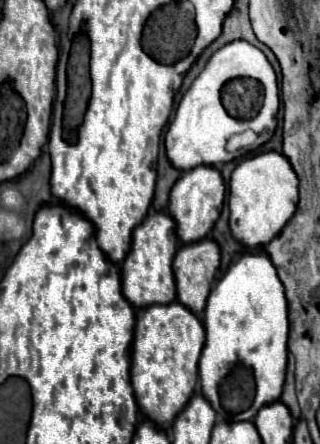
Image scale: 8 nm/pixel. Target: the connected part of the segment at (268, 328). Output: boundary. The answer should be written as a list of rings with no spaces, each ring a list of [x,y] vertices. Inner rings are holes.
[[[264,248],[242,254],[238,262],[230,264],[208,296],[202,322],[206,330],[206,344],[198,364],[202,394],[212,402],[218,420],[254,420],[260,406],[280,398],[288,358],[284,286]]]

